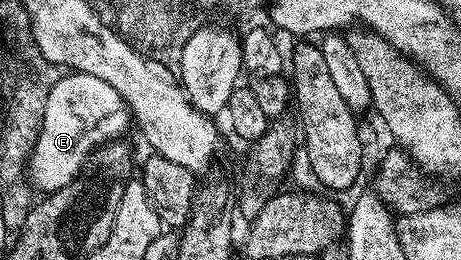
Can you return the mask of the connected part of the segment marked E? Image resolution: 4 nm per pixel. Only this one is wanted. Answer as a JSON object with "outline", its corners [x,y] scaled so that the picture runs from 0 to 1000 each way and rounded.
{"outline":[[[158,273],[145,277],[143,296],[134,296],[115,331],[106,331],[100,362],[100,408],[95,412],[95,458],[87,488],[87,519],[74,554],[74,577],[61,592],[61,677],[67,715],[85,746],[98,750],[117,742],[130,719],[148,719],[165,673],[187,635],[195,592],[213,569],[215,558],[228,558],[232,542],[243,542],[267,523],[273,492],[284,492],[286,438],[273,385],[226,304],[208,304],[208,288],[182,288]]]}

